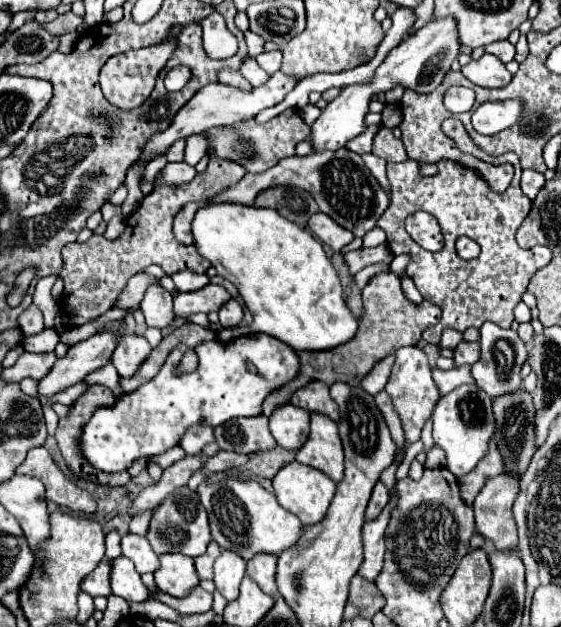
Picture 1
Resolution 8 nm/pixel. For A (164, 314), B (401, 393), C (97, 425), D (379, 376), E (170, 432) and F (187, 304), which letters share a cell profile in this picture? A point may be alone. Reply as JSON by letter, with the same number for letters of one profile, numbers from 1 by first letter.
{"A":1,"B":2,"C":3,"D":4,"E":3,"F":5}

